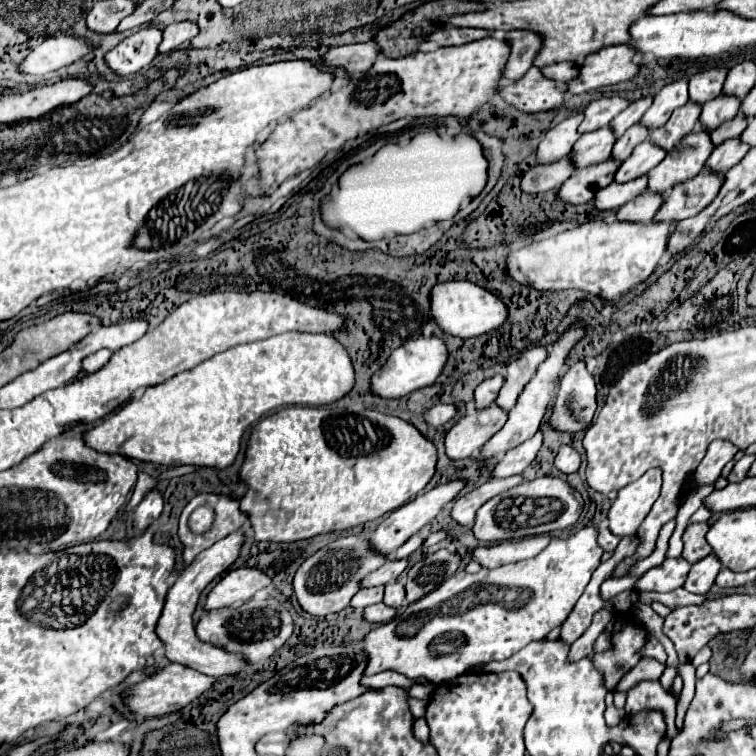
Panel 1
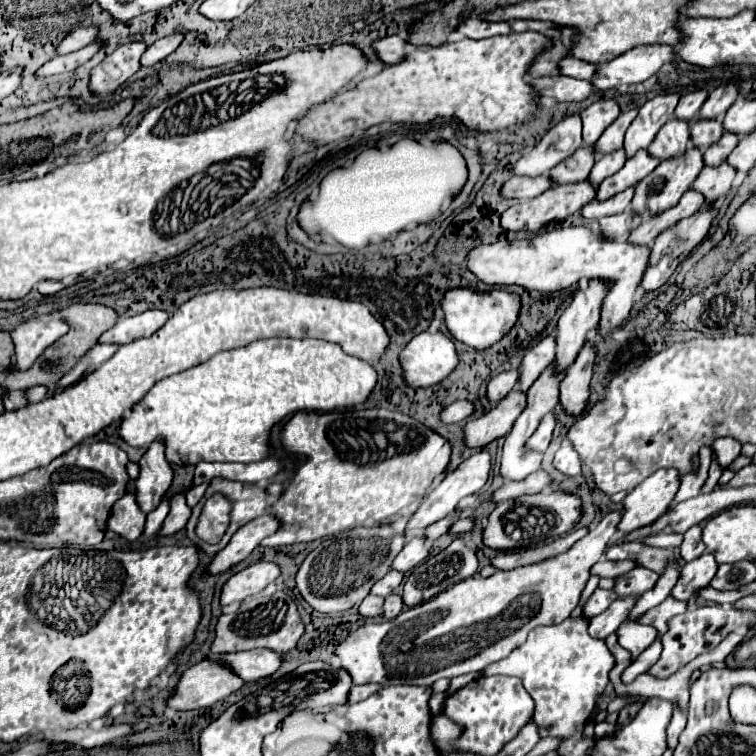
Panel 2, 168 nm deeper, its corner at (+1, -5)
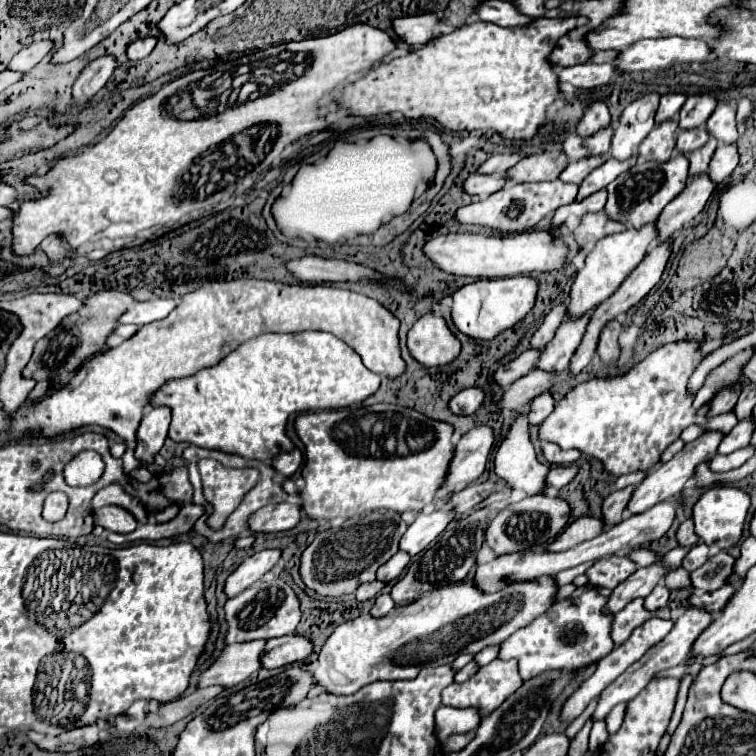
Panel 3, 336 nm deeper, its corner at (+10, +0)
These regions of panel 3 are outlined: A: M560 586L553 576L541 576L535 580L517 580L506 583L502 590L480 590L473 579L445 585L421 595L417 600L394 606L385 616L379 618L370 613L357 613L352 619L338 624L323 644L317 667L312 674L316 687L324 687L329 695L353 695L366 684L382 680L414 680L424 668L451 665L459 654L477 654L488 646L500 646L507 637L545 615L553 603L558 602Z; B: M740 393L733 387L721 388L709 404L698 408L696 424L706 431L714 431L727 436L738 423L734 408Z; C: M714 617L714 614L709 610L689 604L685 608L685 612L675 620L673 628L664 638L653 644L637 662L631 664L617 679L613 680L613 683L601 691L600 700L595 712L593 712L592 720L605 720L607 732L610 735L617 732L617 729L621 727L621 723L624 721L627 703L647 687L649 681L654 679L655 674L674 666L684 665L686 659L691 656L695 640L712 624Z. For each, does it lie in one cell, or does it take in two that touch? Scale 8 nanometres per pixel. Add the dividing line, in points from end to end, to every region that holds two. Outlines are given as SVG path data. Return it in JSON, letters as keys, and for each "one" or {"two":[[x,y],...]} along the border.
{"A":"one","B":{"two":[[708,404],[706,413],[709,416],[729,410],[733,411]]},"C":{"two":[[626,703],[617,703],[606,714],[604,719]]}}

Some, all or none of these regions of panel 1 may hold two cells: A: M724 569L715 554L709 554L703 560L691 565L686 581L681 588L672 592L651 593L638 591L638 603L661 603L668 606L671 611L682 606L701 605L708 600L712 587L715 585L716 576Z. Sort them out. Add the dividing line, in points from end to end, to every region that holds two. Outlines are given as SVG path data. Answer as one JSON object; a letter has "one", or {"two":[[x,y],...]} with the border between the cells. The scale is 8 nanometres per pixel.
{"A":{"two":[[681,587],[692,593],[708,595]]}}

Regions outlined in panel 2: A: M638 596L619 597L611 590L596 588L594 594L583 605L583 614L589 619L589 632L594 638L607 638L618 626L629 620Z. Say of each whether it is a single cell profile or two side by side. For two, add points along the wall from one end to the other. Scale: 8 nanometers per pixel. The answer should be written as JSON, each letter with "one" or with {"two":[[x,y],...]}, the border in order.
{"A":{"two":[[618,597],[603,611],[589,619]]}}

